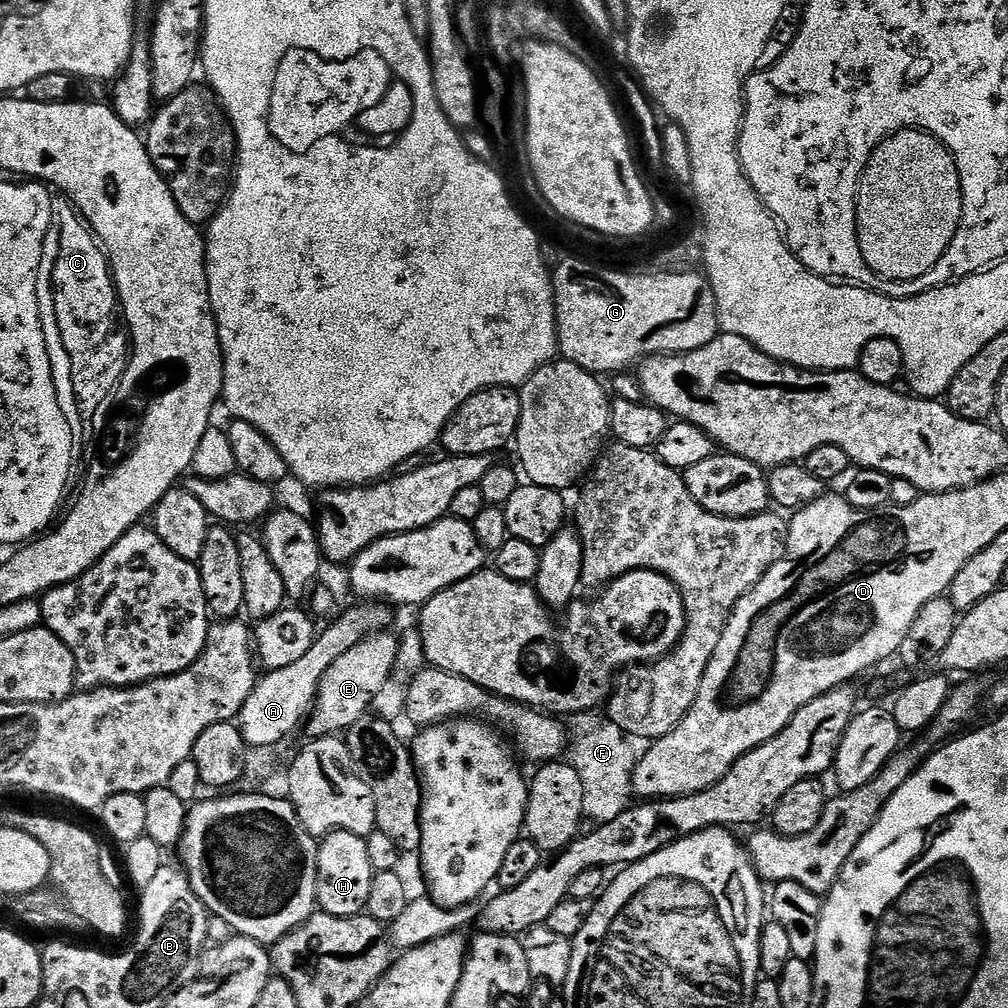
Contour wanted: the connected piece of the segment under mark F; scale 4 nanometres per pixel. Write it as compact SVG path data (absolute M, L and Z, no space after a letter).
M592 712L575 713L571 720L566 760L582 778L583 812L597 824L605 824L618 818L631 805L633 770L638 761L650 752L654 742L627 735L617 724L605 722L602 718L601 721Z

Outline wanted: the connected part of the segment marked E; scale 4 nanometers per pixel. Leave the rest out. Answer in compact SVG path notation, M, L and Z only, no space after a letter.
M375 632L350 646L350 650L346 650L346 654L338 658L338 662L328 667L326 674L320 679L316 699L306 720L309 737L319 738L343 733L351 724L369 715L374 696L394 676L399 644L396 632Z

